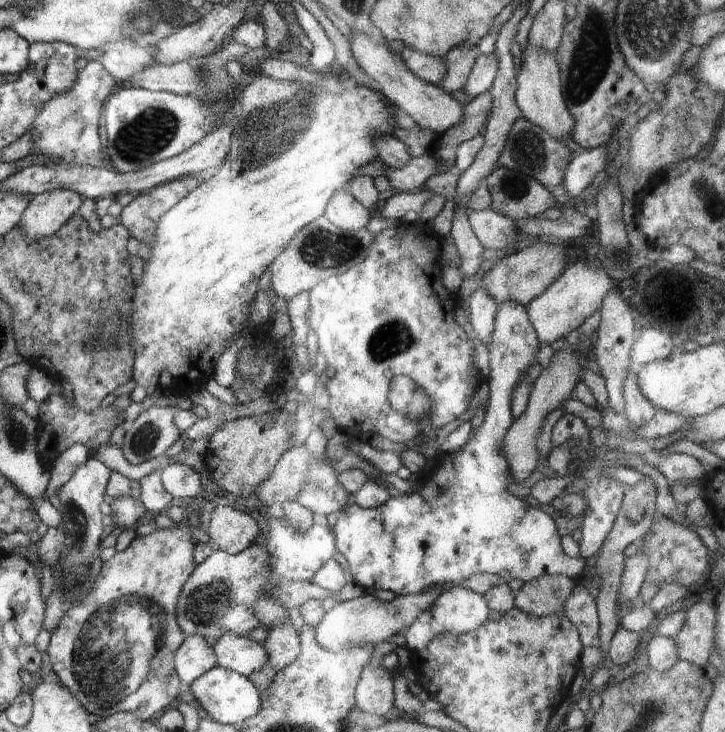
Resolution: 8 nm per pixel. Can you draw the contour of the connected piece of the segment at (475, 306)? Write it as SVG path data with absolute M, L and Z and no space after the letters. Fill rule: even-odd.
M480 288L473 292L469 298L470 319L469 322L476 332L476 336L484 345L490 342L494 322L497 314L497 303L494 298L486 292L486 288Z

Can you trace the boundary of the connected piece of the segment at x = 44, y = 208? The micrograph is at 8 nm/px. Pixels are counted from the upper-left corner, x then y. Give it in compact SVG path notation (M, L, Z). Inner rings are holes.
M68 188L37 194L29 201L18 225L32 240L52 236L78 213L82 201L78 192Z

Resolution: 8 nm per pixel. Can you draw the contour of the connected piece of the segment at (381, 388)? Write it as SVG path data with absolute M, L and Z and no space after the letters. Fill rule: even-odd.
M413 223L407 224L402 228L400 226L386 227L383 231L374 236L375 239L364 260L360 261L356 266L349 268L344 274L332 275L326 280L320 280L312 290L309 290L309 307L307 309L307 324L309 325L309 330L316 334L318 349L324 354L326 360L325 369L328 382L325 383L325 386L328 390L328 394L330 394L329 411L335 424L342 430L352 430L352 432L360 430L364 436L370 436L370 431L372 431L373 435L376 434L376 436L381 436L382 438L386 438L386 440L403 444L412 443L421 437L421 435L424 435L426 431L435 430L458 419L460 415L468 410L469 405L472 403L470 400L478 394L477 389L479 388L478 380L476 379L479 369L476 366L476 347L473 344L473 340L468 338L464 328L456 322L453 310L444 308L444 320L442 320L442 304L440 304L440 298L438 298L438 294L434 292L434 288L432 288L432 284L430 284L430 276L434 278L433 272L436 272L436 266L441 266L440 260L438 259L438 254L440 254L441 251L441 241L438 240L438 242L432 243L432 246L430 246L430 244L428 244L430 238L416 238L414 230L410 228L411 225L413 225ZM404 372L406 372L406 375L410 376L410 378L428 394L428 398L430 398L432 408L430 408L430 416L428 416L426 420L418 420L418 422L408 420L404 414L392 410L392 406L390 406L389 391L392 379L394 379L395 376L404 374Z

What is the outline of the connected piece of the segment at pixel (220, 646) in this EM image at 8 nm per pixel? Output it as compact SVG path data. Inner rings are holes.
M232 632L220 636L213 650L216 654L217 666L236 671L245 677L270 664L264 644Z

